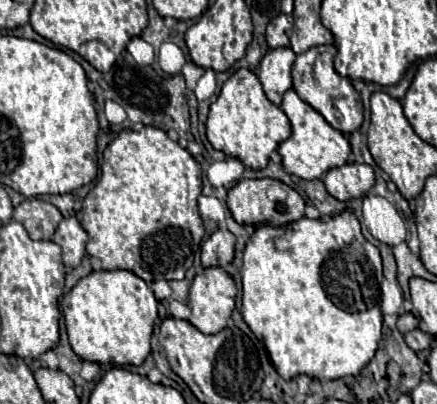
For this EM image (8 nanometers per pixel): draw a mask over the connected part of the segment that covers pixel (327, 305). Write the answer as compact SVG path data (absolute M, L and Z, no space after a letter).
M350 210L330 218L328 222L302 218L302 220L294 222L290 226L284 226L284 228L274 228L274 226L262 224L256 228L252 238L246 242L246 248L243 251L242 270L240 270L240 274L242 274L242 318L248 324L248 328L256 334L256 338L266 344L266 350L272 358L272 364L284 380L292 380L300 374L306 374L308 378L318 378L318 380L338 380L344 376L356 376L374 358L378 344L380 344L380 336L382 336L380 288L378 288L376 266L374 266L374 264L378 264L380 256L378 256L378 250L368 250L368 248L370 248L370 244L362 236L360 224Z

